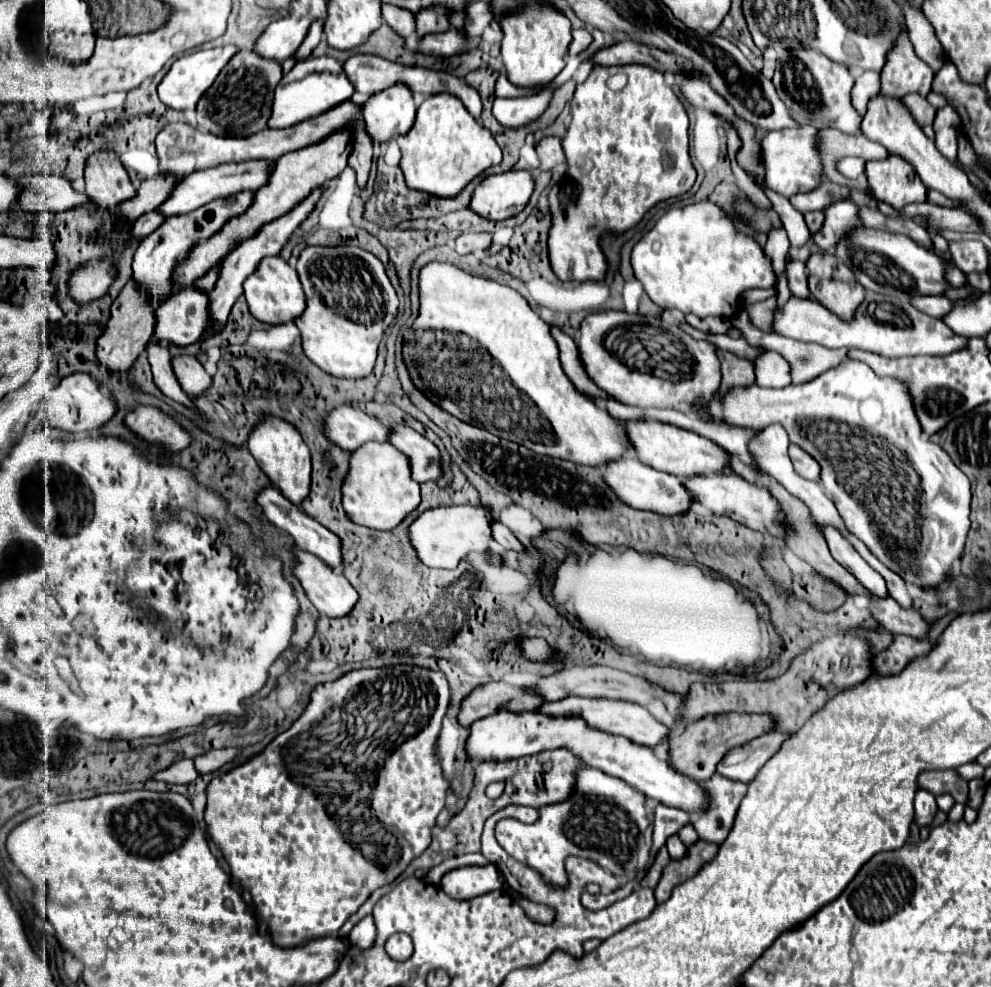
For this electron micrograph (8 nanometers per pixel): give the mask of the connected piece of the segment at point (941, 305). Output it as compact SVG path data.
M915 297L915 299L911 299L911 303L919 311L923 311L931 317L939 317L939 319L943 319L943 313L951 313L951 309L955 307L955 301L951 301L947 297Z

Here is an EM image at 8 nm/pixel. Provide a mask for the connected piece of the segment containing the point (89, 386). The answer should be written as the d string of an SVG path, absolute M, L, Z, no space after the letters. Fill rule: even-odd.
M73 373L73 375L65 377L61 381L61 385L51 393L51 397L47 399L45 411L51 411L51 413L47 413L47 421L51 427L61 427L69 433L85 433L85 431L97 429L103 423L107 423L117 411L117 401L113 399L111 393L103 395L101 383L93 375ZM61 411L63 411L63 415L61 415Z

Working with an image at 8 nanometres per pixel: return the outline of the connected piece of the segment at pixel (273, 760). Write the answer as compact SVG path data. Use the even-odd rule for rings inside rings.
M409 665L351 671L333 683L317 685L311 693L311 703L291 725L291 729L277 735L257 757L225 775L215 777L207 785L205 827L211 835L211 841L227 859L231 877L235 877L239 885L251 893L255 911L267 923L269 935L277 947L299 947L319 937L337 935L347 917L353 915L377 887L393 883L411 863L411 859L419 857L427 849L427 845L431 843L431 827L435 825L439 811L445 809L445 795L449 791L449 781L443 777L441 765L435 757L435 743L441 729L441 719L447 711L447 703L449 683L441 671L429 671ZM283 767L289 771L289 775L283 775Z

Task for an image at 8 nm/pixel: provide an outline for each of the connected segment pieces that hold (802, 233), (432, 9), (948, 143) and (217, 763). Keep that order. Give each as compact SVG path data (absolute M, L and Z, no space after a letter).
M765 189L765 191L767 191L775 211L779 213L779 217L783 221L783 227L785 227L785 231L789 235L791 245L793 247L803 247L811 239L811 233L807 229L807 223L805 223L803 215L797 209L793 209L793 205L785 197L781 197L781 195L777 195L777 193L769 191L769 189Z
M429 5L429 9L421 9L417 13L417 35L427 33L443 33L451 29L451 23L447 21L447 9L439 9L439 5Z
M949 105L937 109L933 129L935 129L935 145L939 153L943 153L947 159L955 159L957 157L957 133L961 129L959 115Z
M231 747L231 749L215 749L215 751L209 751L205 755L199 755L195 757L195 767L199 769L199 773L213 773L217 769L221 769L223 765L231 763L235 757L239 755L239 749Z

